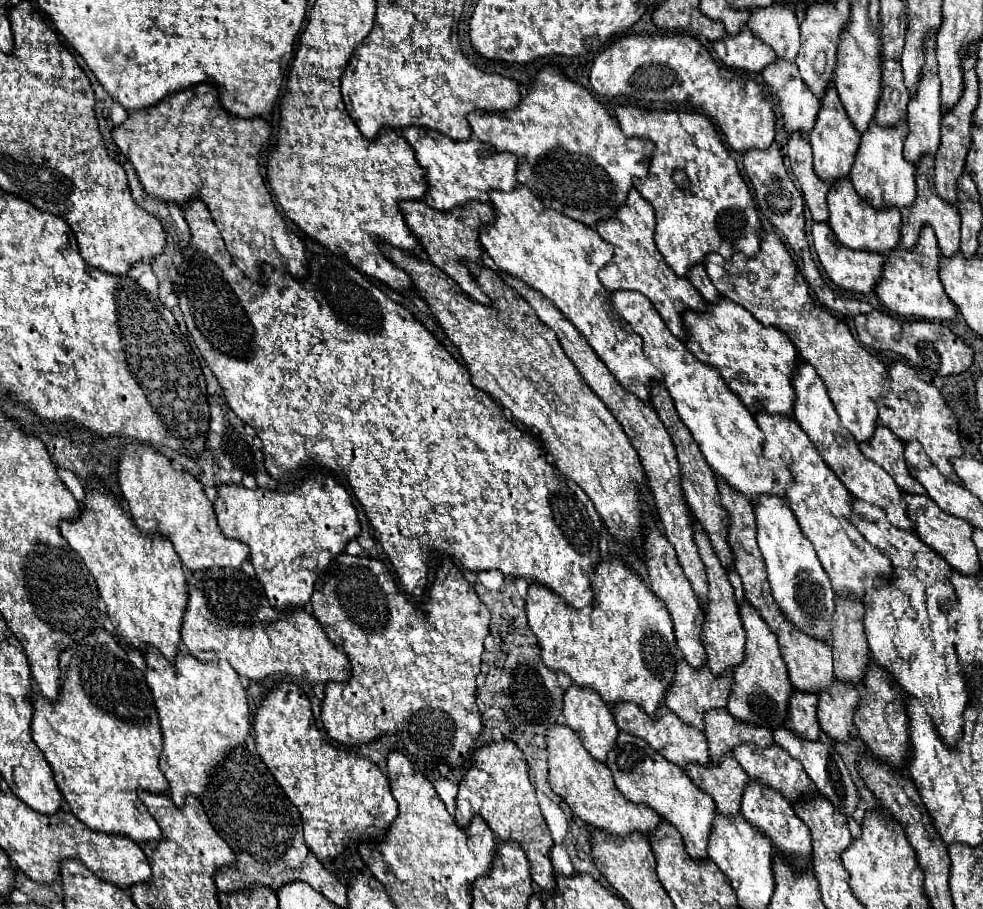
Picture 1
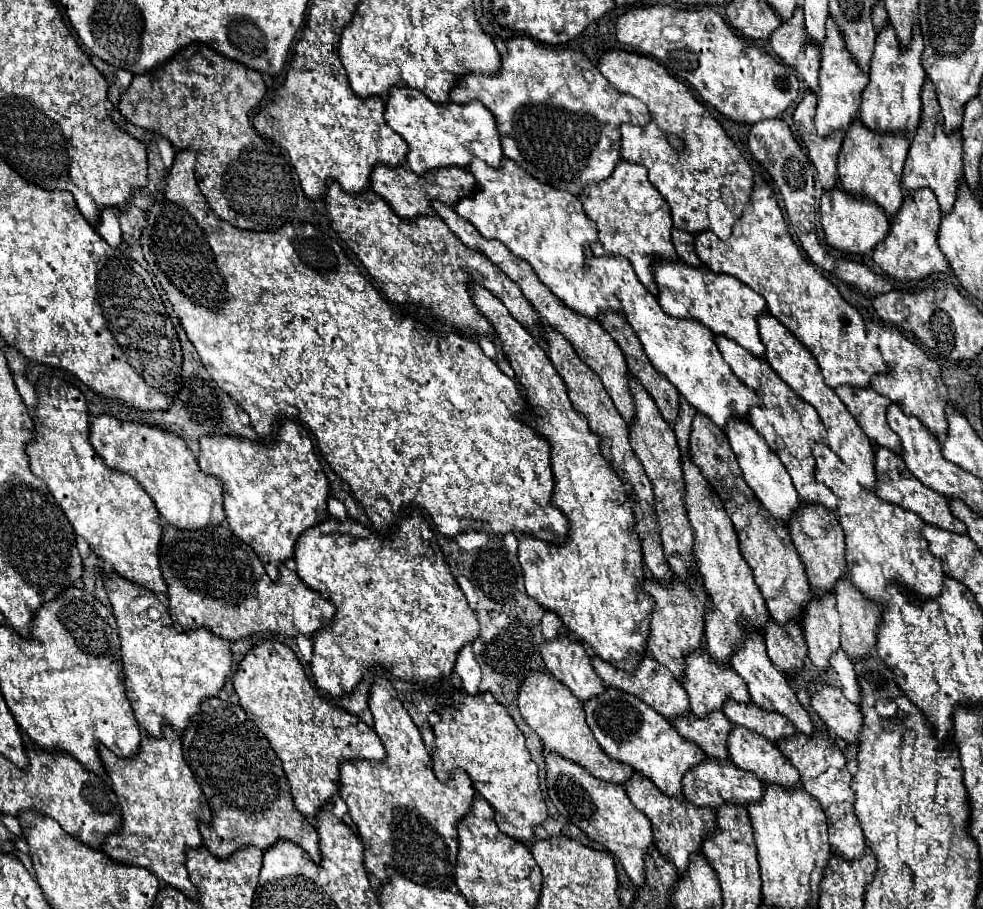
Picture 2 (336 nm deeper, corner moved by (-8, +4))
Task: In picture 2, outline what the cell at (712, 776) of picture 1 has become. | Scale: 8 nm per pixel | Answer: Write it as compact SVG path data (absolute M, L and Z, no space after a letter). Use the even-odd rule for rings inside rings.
M716 710L716 714L708 714L708 718L696 718L694 714L686 714L684 718L674 718L670 724L684 738L696 742L706 756L728 758L726 740L732 730L732 722L728 722L722 710Z

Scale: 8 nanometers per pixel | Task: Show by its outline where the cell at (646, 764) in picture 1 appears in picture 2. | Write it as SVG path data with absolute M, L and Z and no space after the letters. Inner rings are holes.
M606 688L602 694L592 696L592 700L584 704L584 712L586 722L602 750L610 758L620 760L632 766L636 772L648 776L668 796L680 796L684 774L704 760L704 752L694 742L680 738L680 734L676 734L662 714L648 708L640 702L640 698L630 696L624 690Z

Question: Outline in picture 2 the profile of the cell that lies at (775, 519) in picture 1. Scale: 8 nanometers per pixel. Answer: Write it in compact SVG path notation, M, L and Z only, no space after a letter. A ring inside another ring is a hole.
M730 418L728 428L724 428L724 434L726 434L736 458L738 458L738 464L740 464L740 470L744 474L746 484L754 490L754 494L758 496L762 506L776 520L788 522L788 518L796 510L800 498L798 498L798 492L794 490L790 476L786 474L784 464L780 462L780 458L772 452L772 448L766 444L766 440L756 432L756 428L746 418Z

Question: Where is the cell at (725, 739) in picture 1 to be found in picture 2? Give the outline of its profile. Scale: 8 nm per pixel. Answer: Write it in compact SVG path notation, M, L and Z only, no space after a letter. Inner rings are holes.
M702 650L700 654L688 654L688 662L686 662L686 668L684 668L684 682L682 682L682 686L688 692L690 710L698 718L704 718L712 710L722 710L722 704L728 698L732 698L736 702L748 702L750 700L750 694L748 694L748 688L746 688L744 680L732 668L720 666L706 650Z

